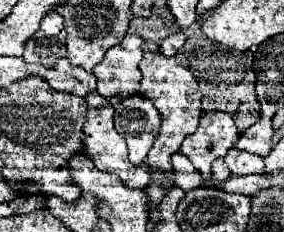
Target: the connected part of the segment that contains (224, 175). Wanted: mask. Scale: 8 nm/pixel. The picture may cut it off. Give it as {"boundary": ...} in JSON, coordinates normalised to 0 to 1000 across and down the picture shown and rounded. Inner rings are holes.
{"boundary":[[[761,681],[761,690],[746,698],[746,767],[754,767],[761,784],[789,784],[789,776],[803,776],[810,759],[817,759],[817,741],[803,733],[789,681]]]}

